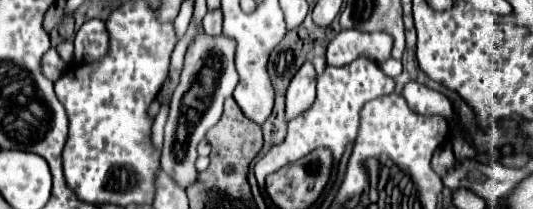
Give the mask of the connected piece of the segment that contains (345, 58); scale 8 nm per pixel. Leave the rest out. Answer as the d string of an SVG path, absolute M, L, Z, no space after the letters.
M341 30L327 46L327 64L349 64L357 56L365 56L373 62L389 58L391 56L389 34Z

